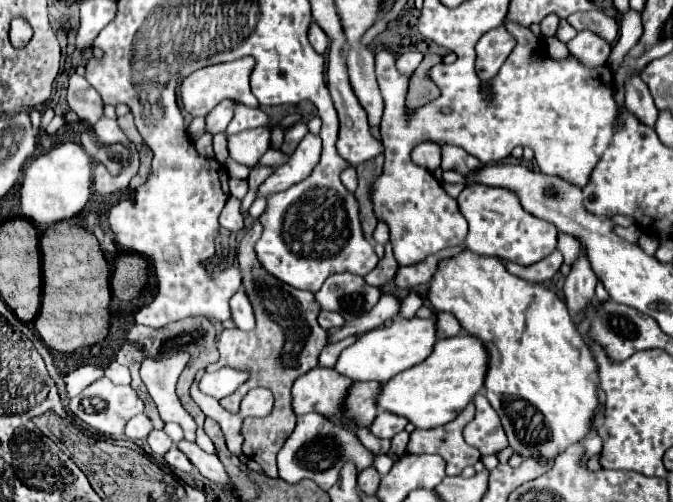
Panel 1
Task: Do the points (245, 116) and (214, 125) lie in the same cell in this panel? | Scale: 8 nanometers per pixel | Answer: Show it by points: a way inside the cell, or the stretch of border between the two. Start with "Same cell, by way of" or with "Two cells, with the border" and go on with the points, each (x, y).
Two cells, with the border (225, 133), (233, 117), (233, 106), (235, 106), (235, 101)

